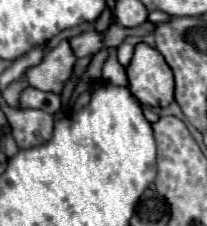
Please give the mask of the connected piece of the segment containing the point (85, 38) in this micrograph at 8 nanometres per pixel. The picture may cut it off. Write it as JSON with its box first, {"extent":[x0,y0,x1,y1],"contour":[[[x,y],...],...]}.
{"extent":[70,30,104,58],"contour":[[[98,30],[82,32],[82,34],[78,34],[76,38],[70,40],[70,46],[74,48],[74,54],[78,58],[92,56],[92,54],[96,54],[104,48],[104,32],[98,32]]]}

